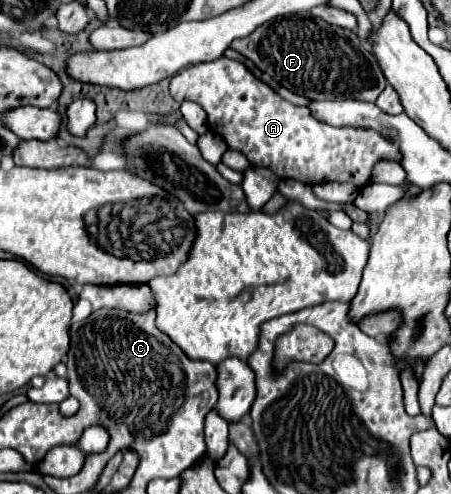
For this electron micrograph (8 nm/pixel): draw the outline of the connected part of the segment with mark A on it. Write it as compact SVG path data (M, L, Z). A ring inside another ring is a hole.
M218 58L212 62L202 62L188 66L180 70L170 80L170 96L182 104L182 102L196 102L204 108L208 114L208 126L210 130L216 130L230 150L238 150L246 154L250 164L258 168L272 170L278 178L292 178L302 184L324 184L324 182L348 182L356 188L364 188L370 184L372 170L378 162L390 160L390 162L402 162L402 152L398 144L378 130L372 128L352 128L352 126L330 126L326 122L320 122L312 116L312 112L306 106L296 106L284 100L280 94L276 94L268 84L258 80L246 66L242 66L236 60L230 58Z

